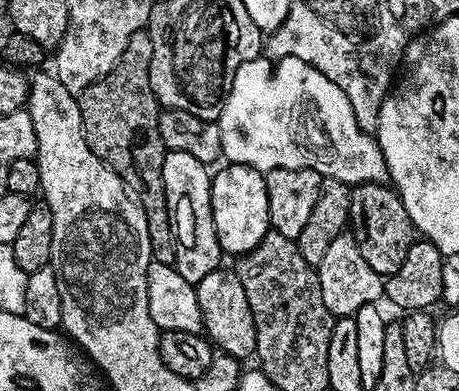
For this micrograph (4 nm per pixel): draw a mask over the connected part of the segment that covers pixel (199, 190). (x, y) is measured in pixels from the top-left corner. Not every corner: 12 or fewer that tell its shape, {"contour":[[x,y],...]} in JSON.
{"contour":[[165,150],[174,266],[195,285],[222,260],[212,175]]}

